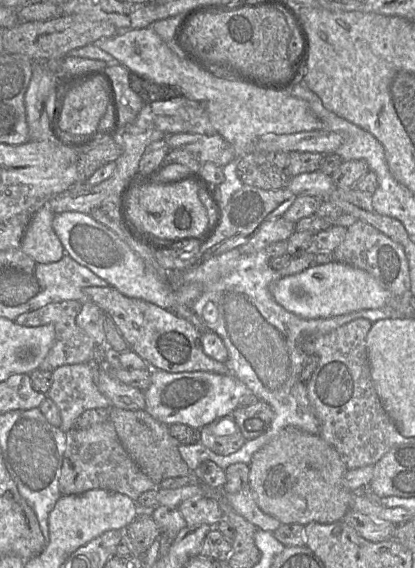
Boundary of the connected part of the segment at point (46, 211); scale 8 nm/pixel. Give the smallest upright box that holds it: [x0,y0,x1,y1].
[21,205,66,263]

